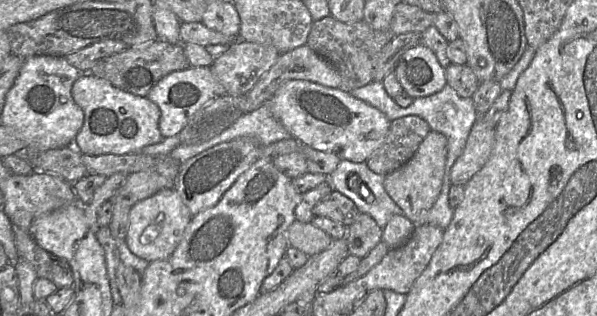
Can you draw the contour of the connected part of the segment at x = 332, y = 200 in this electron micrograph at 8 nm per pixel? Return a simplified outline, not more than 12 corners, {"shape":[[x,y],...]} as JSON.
{"shape":[[333,190],[312,208],[348,227],[360,212]]}

